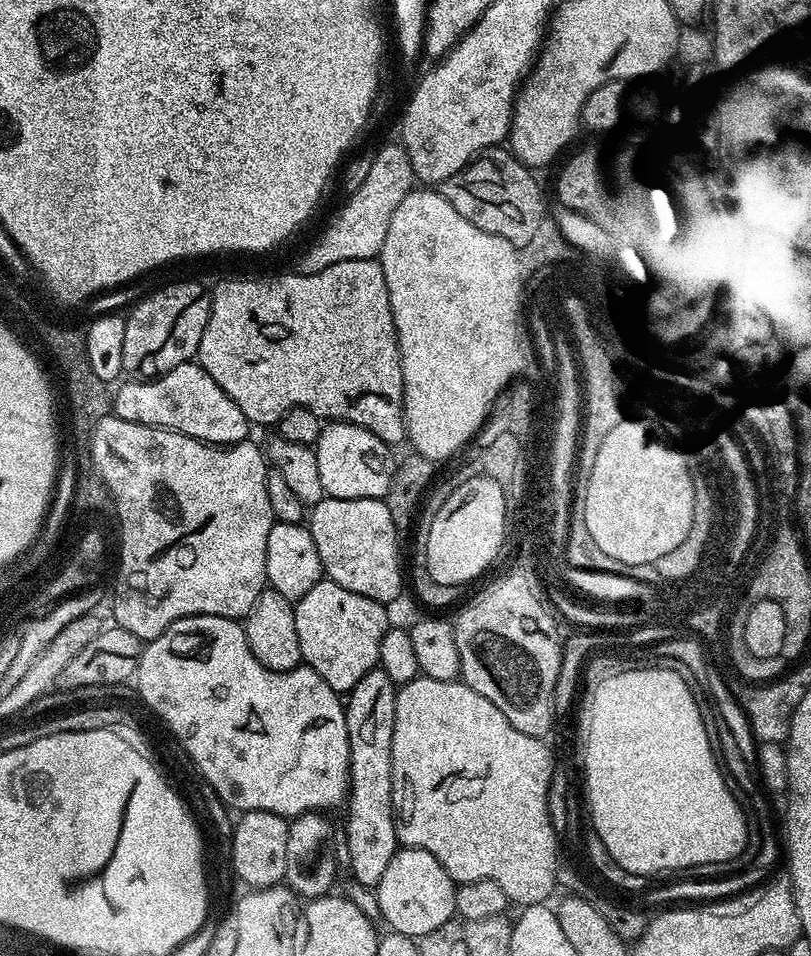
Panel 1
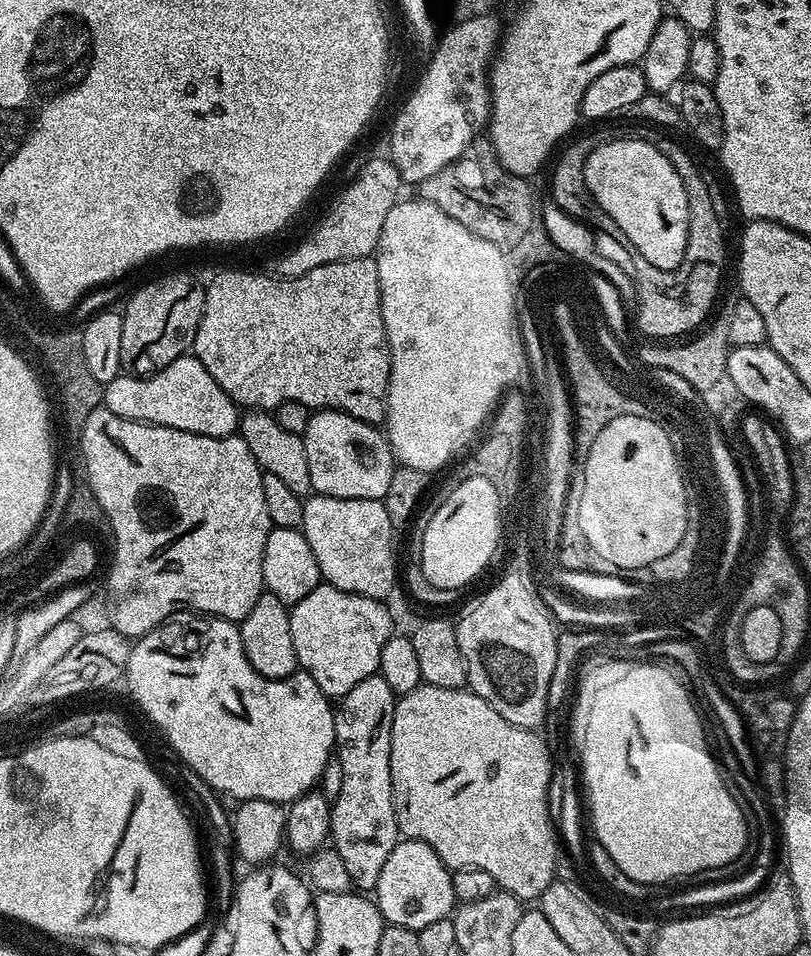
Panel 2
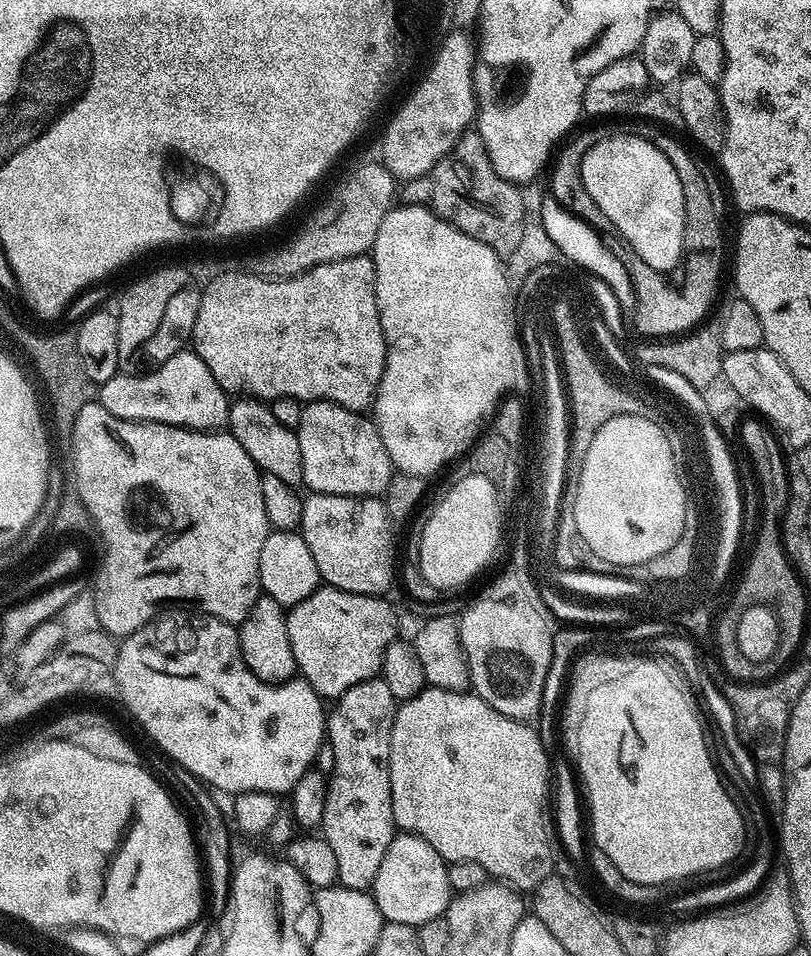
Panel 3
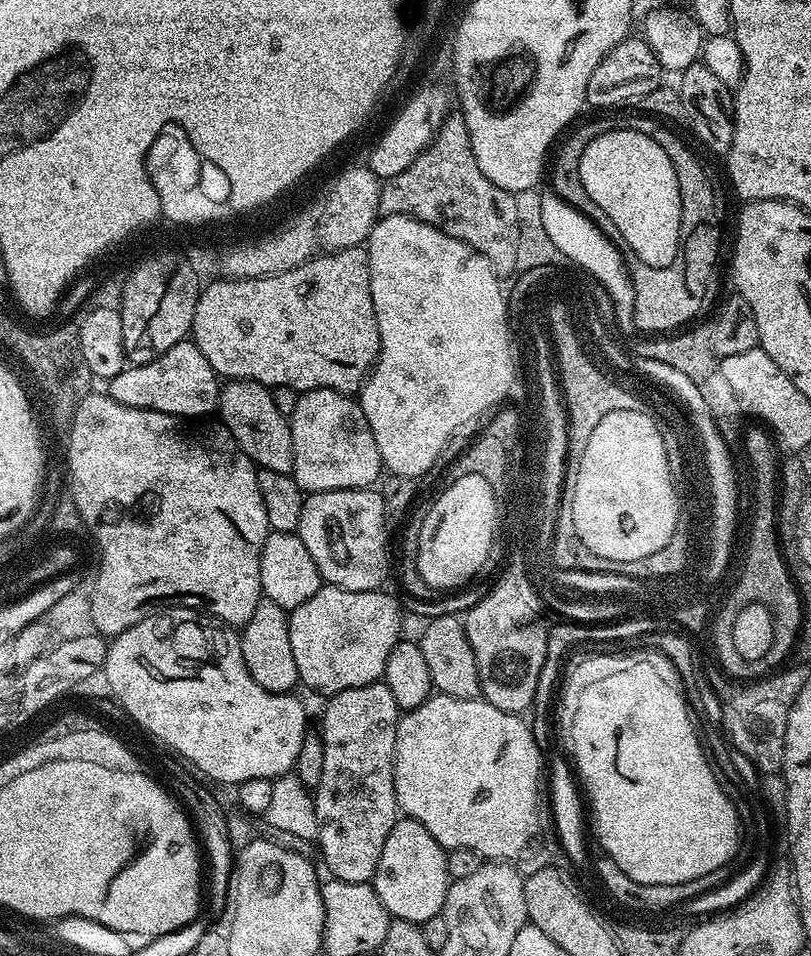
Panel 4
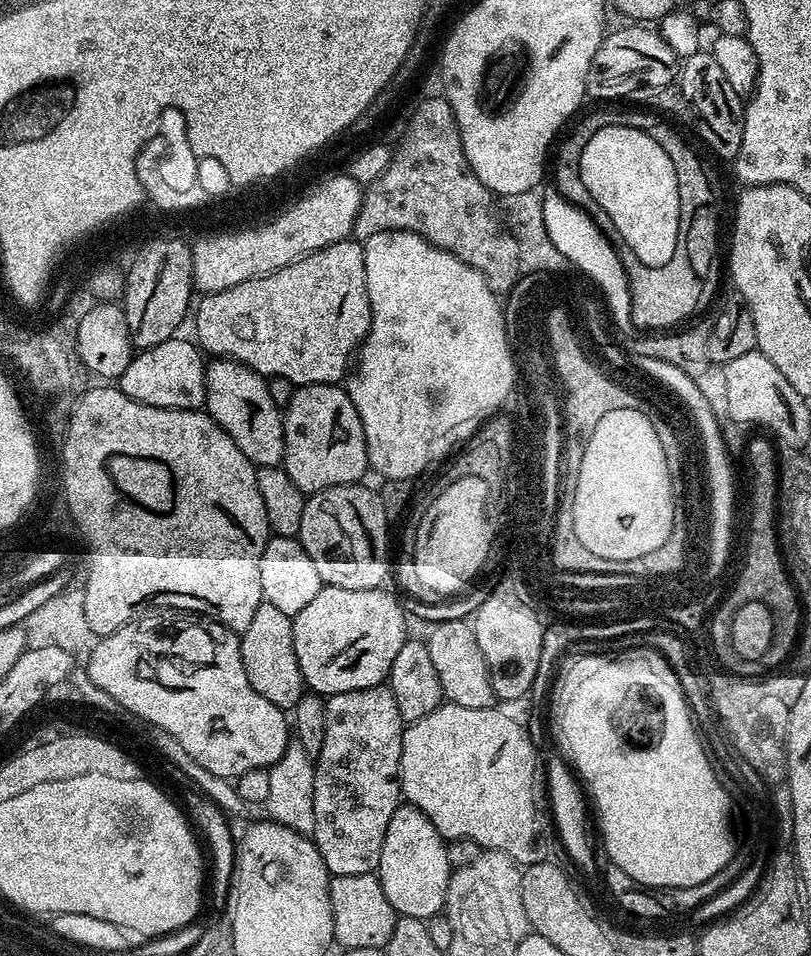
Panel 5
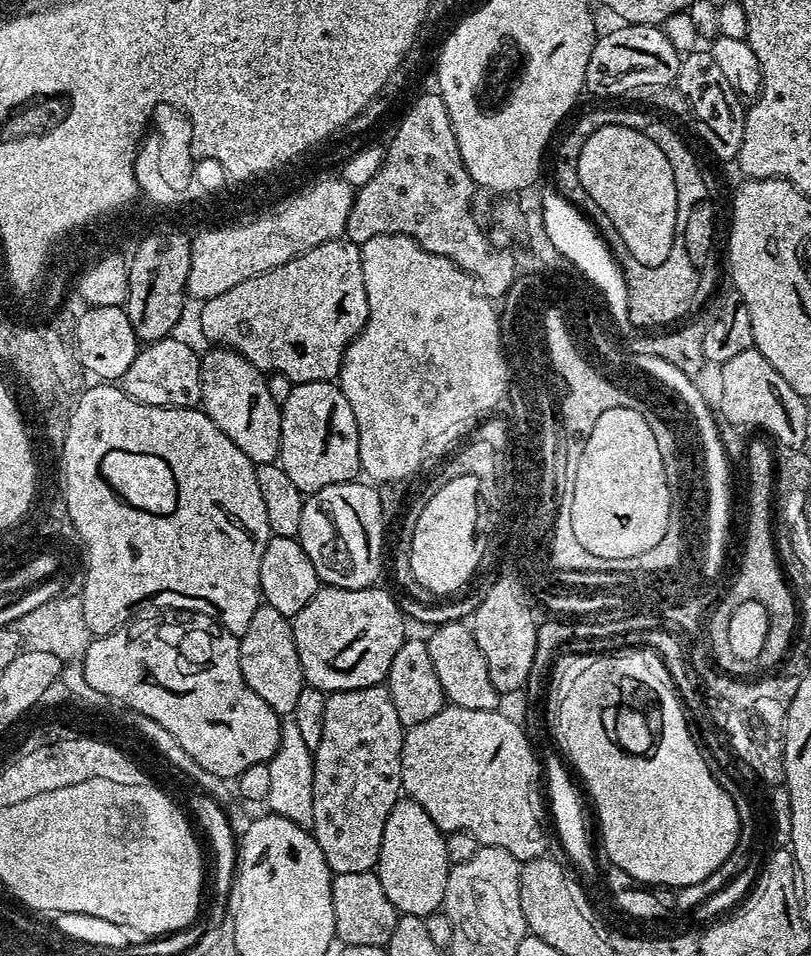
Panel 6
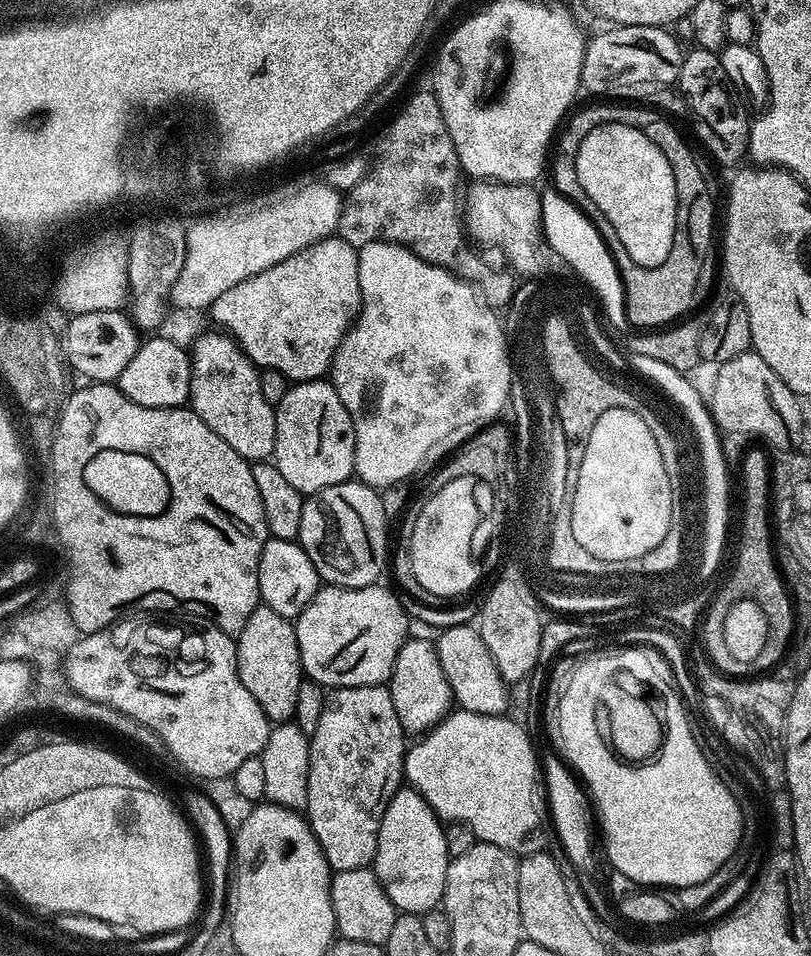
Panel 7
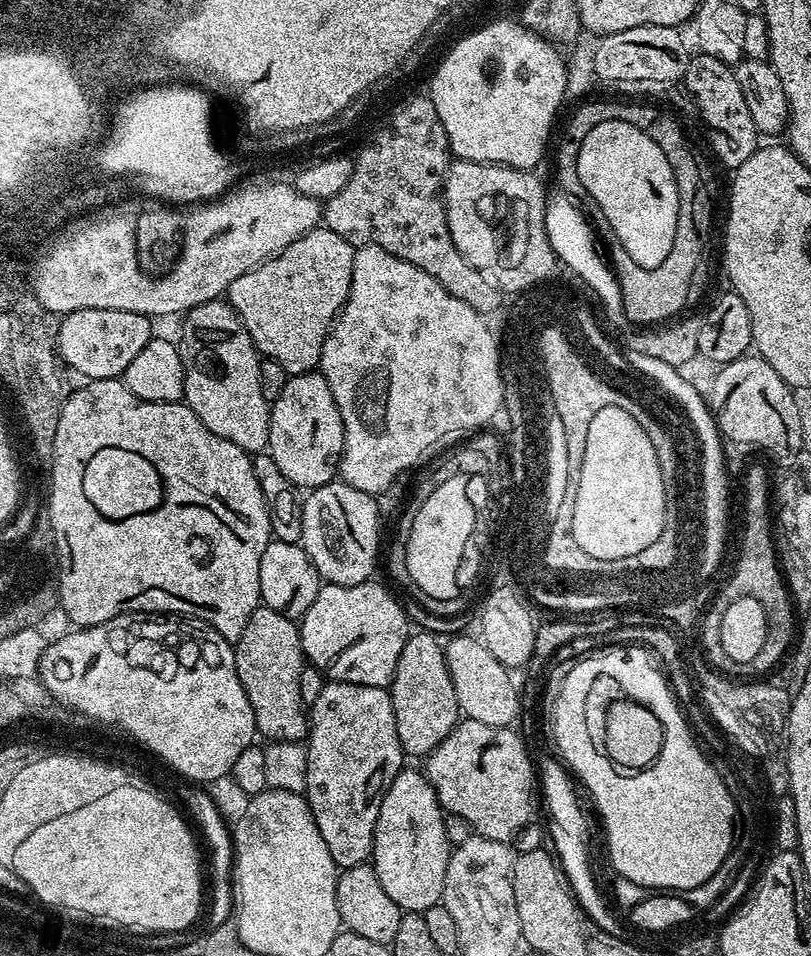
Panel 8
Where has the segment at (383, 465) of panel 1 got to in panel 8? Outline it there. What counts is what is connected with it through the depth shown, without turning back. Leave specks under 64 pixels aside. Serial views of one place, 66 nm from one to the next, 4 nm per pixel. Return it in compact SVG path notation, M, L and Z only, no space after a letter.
M319 370L289 375L282 394L271 401L266 452L274 458L278 470L301 490L320 488L337 479L344 453L342 414L338 414L334 394L330 394L330 386Z

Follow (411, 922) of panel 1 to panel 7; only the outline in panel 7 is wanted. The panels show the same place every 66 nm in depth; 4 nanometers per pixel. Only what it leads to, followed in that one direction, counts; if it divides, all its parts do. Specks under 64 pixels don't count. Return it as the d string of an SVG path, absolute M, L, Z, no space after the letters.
M401 786L390 798L382 826L378 830L378 850L374 871L390 902L404 914L433 911L443 901L449 862L444 824L423 794L411 786Z

